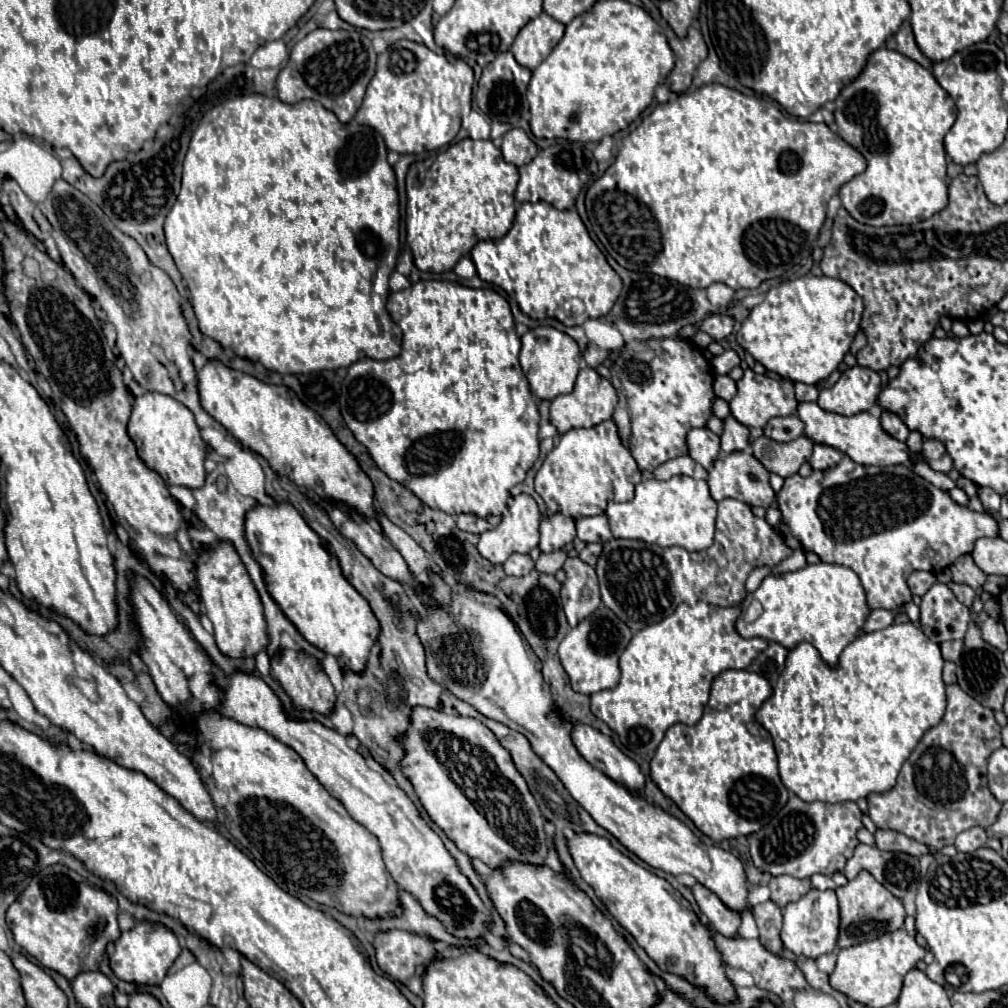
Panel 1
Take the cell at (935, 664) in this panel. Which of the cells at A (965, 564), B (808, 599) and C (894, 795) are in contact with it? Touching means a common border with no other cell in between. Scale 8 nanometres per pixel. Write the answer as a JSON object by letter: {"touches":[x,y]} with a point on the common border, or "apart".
{"A":"apart","B":{"touches":[820,654]},"C":{"touches":[914,748]}}

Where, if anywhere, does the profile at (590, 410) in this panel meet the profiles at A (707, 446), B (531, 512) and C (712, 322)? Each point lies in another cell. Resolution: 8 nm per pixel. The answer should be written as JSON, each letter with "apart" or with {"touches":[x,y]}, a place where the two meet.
{"A":"apart","B":"apart","C":"apart"}

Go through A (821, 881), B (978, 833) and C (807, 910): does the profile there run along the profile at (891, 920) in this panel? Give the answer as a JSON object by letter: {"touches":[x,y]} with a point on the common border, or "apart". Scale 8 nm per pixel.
{"A":{"touches":[841,886]},"B":"apart","C":{"touches":[839,917]}}

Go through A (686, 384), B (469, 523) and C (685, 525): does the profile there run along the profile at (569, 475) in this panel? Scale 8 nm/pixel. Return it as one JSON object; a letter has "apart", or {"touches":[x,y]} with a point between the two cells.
{"A":{"touches":[635,460]},"B":"apart","C":{"touches":[623,501]}}

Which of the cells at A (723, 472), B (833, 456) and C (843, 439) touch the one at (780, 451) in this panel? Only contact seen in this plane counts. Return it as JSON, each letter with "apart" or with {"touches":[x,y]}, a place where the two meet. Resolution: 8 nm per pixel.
{"A":{"touches":[761,463]},"B":{"touches":[811,452]},"C":{"touches":[808,438]}}

